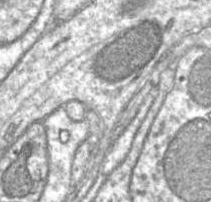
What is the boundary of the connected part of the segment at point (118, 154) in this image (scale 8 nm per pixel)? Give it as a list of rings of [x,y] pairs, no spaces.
[[[156,89],[152,90],[146,96],[135,117],[110,147],[103,160],[101,174],[108,176],[118,165],[124,161],[131,149],[135,135],[144,121],[156,96]]]

